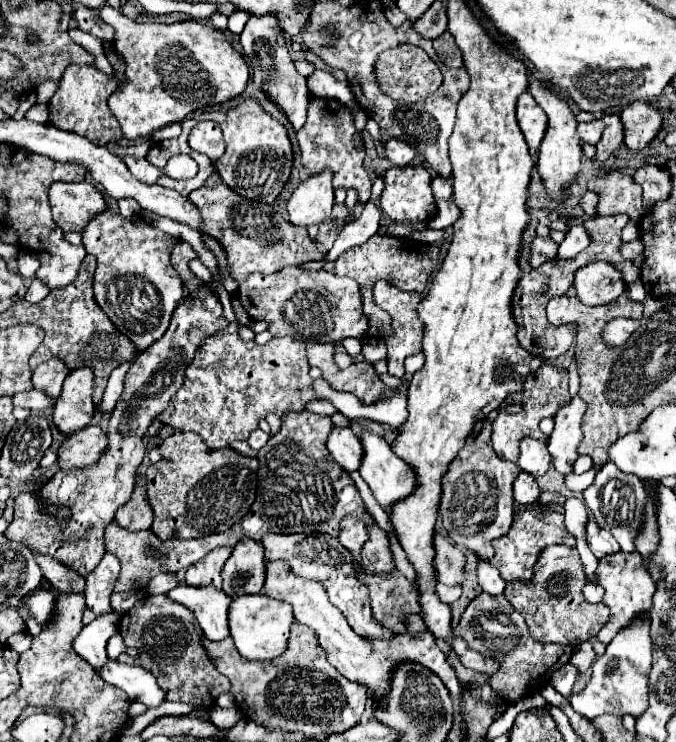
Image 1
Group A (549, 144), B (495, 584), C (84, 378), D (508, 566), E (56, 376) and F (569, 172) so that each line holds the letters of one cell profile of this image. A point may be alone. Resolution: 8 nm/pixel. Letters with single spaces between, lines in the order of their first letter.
A F
B
C
D
E

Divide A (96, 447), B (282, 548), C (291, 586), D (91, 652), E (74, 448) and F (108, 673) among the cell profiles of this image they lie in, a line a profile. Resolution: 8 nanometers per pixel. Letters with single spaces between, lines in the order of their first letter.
A E
B
C
D
F

